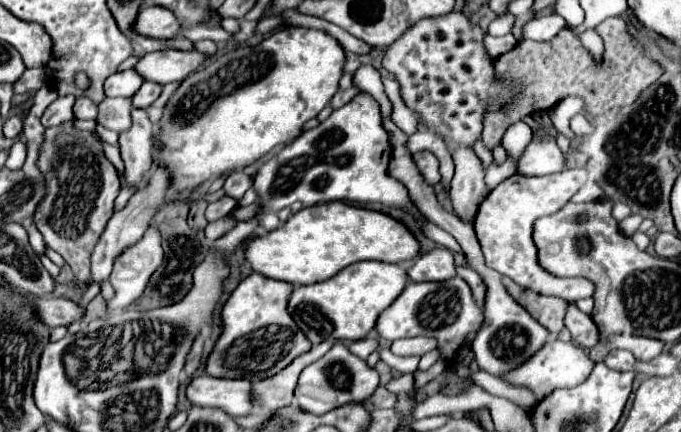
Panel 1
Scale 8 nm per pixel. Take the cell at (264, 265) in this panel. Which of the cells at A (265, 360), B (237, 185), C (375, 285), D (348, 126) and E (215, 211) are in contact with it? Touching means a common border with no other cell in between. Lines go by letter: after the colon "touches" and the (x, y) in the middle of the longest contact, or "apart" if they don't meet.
A: touches (275, 279)
B: apart
C: touches (350, 265)
D: touches (333, 200)
E: apart

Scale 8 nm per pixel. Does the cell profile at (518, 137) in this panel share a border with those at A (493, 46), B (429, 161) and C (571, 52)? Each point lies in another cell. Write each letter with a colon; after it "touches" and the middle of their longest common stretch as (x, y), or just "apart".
A: apart
B: apart
C: touches (507, 128)

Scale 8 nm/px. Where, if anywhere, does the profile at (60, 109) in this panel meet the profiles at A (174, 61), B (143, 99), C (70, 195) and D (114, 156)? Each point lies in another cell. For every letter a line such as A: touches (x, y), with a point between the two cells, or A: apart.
A: apart
B: apart
C: touches (59, 124)
D: apart

